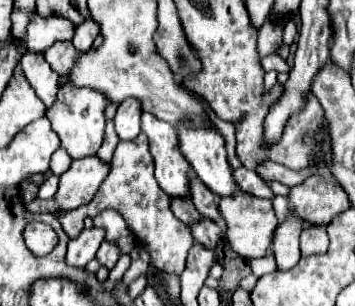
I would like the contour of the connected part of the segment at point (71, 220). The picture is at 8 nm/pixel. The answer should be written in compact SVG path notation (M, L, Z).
M140 133L134 141L118 143L110 161L110 173L98 189L96 197L88 205L82 205L72 213L58 215L58 221L62 223L62 229L68 233L68 237L74 239L82 233L84 219L96 217L104 209L116 209L124 217L132 235L148 249L152 267L176 275L184 271L188 251L194 245L194 237L192 233L188 233L188 227L172 215L168 207L168 195L156 185L156 179L152 177L152 155L148 151L148 141L144 133Z

